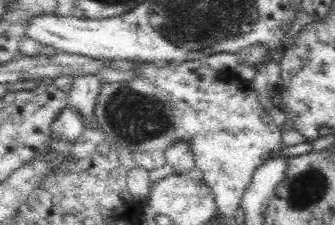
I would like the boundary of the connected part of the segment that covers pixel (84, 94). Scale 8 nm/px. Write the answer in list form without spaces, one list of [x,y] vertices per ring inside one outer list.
[[[103,74],[80,75],[66,83],[69,95],[69,107],[80,112],[86,125],[91,125],[92,114],[96,106],[96,95],[100,91]]]

